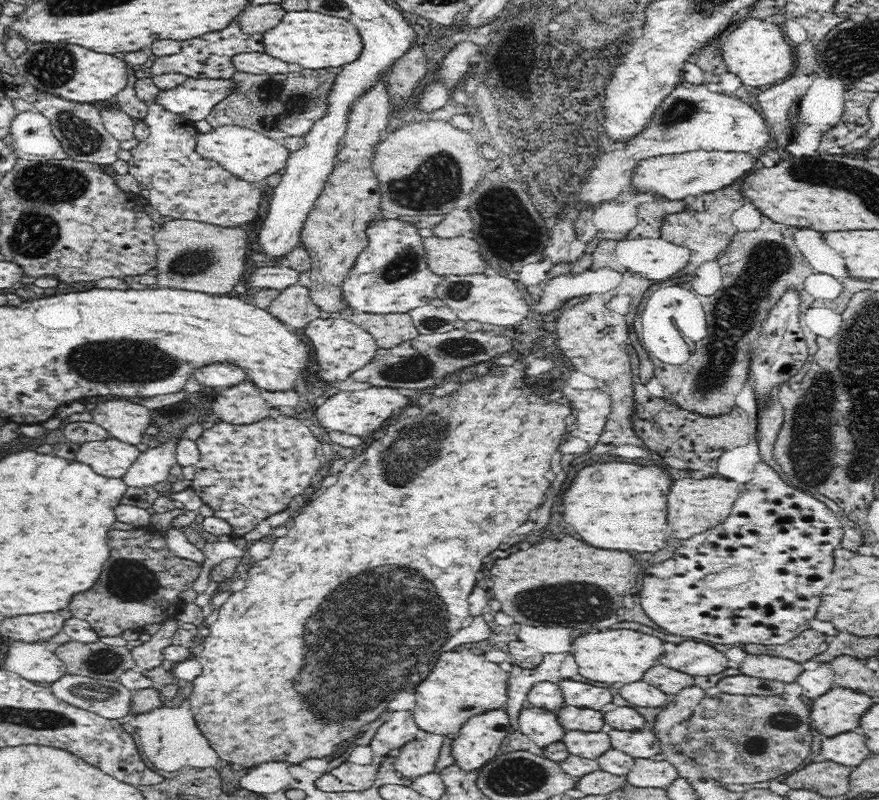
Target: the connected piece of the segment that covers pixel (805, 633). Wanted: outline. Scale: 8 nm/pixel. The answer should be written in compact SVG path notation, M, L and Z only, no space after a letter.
M807 628L784 644L743 644L742 648L748 654L769 654L770 656L780 656L802 663L810 660L812 656L820 652L820 646L824 644L825 635L815 629Z

